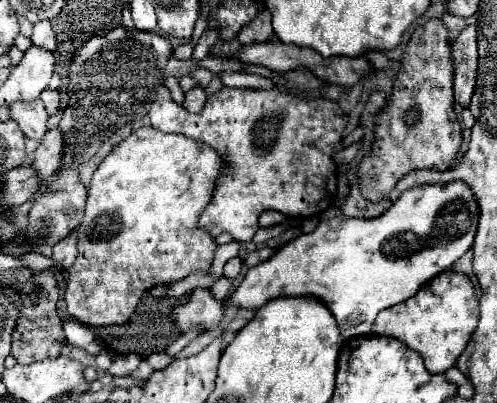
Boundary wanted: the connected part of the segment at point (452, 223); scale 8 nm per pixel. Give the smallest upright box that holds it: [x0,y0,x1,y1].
[171,182,479,338]

